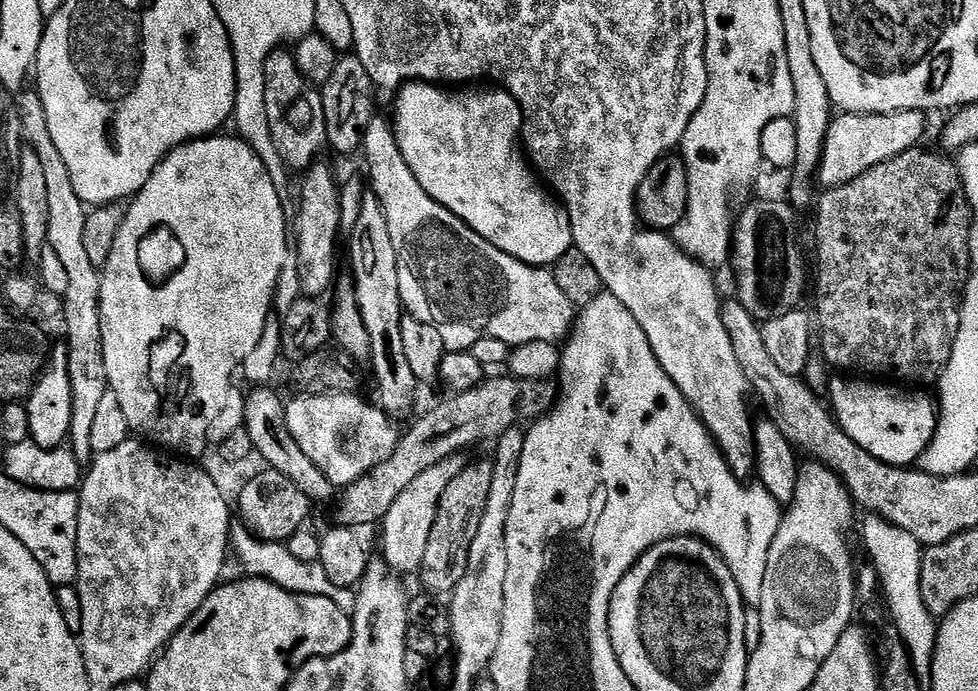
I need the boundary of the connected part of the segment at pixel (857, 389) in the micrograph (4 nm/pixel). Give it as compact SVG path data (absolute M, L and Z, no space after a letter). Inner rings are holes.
M844 378L828 384L831 415L857 446L880 459L882 463L912 466L919 461L924 449L932 443L937 413L934 404L924 396L903 396L884 382L869 382L864 378ZM933 408L933 413L932 413ZM836 415L836 416L835 416Z

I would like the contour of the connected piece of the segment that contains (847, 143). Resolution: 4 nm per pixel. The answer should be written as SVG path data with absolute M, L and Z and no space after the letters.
M890 112L887 116L837 115L831 121L825 136L823 152L828 156L828 160L823 157L820 159L820 188L827 190L842 186L846 182L856 180L866 170L917 147L924 136L924 118L924 112Z

